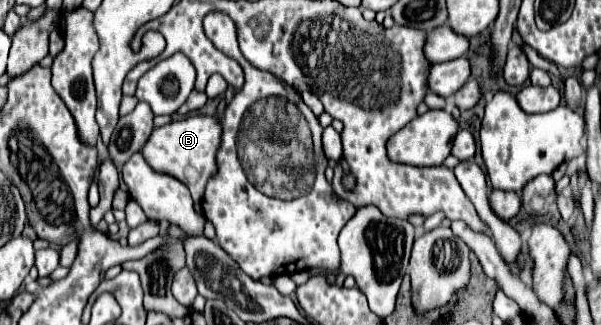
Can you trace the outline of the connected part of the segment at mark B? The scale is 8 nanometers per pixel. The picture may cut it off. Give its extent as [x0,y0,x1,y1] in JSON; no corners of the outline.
[141,116,221,200]

